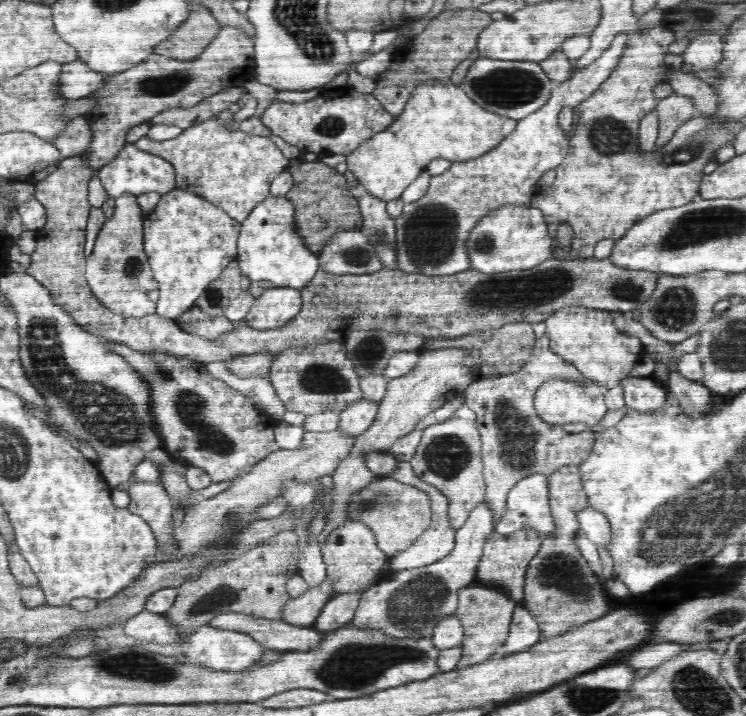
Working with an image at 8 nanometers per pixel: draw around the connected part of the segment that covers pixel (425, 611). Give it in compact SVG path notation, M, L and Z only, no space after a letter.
M486 501L471 512L466 524L456 531L456 544L450 554L434 564L402 570L394 578L380 581L360 597L351 620L355 628L380 630L398 639L431 639L434 628L445 616L454 615L459 605L459 591L476 582L477 567L487 537L495 529L495 517Z

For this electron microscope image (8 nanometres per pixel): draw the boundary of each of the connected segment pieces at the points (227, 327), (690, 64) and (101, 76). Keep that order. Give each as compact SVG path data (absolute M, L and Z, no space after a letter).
M193 305L178 316L173 321L188 334L201 336L208 340L216 340L218 336L232 332L236 328L243 326L243 321L232 321L222 317L213 317L206 314L200 307Z
M704 33L692 39L683 53L682 71L695 75L700 69L714 69L724 58L724 42L716 34Z
M80 60L64 63L60 71L60 95L67 100L88 98L90 94L104 88L108 74L92 70Z

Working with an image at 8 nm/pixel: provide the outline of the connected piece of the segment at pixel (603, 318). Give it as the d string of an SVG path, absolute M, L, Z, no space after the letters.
M562 307L546 320L545 335L550 339L550 349L566 363L572 363L585 378L605 389L614 388L626 378L645 352L640 339L624 335L612 321L611 311L586 307Z

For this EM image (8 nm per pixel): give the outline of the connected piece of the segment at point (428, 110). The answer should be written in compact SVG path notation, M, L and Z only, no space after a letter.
M428 80L419 84L414 92L411 92L410 100L405 104L402 114L395 117L390 127L359 144L358 148L347 156L347 168L376 198L386 202L400 199L405 188L428 167L430 160L442 158L452 162L463 162L478 158L498 146L505 136L514 132L518 121L488 112L478 106L462 91L460 86L454 85L451 80L448 82Z

